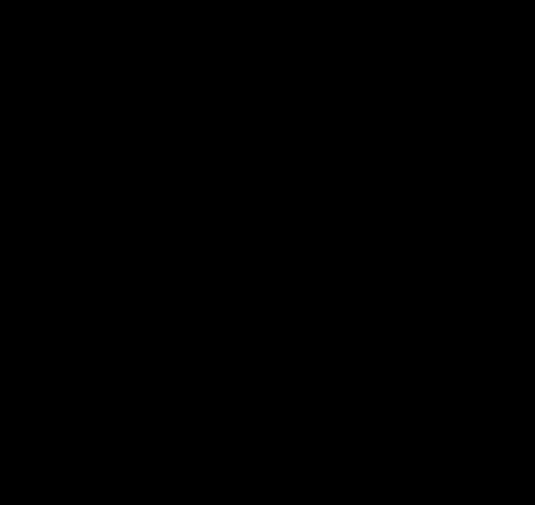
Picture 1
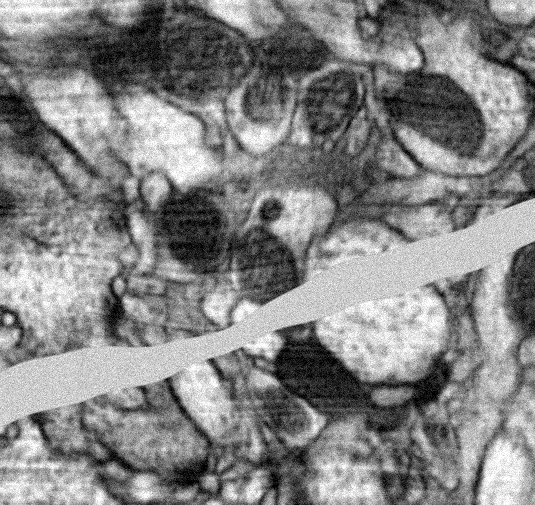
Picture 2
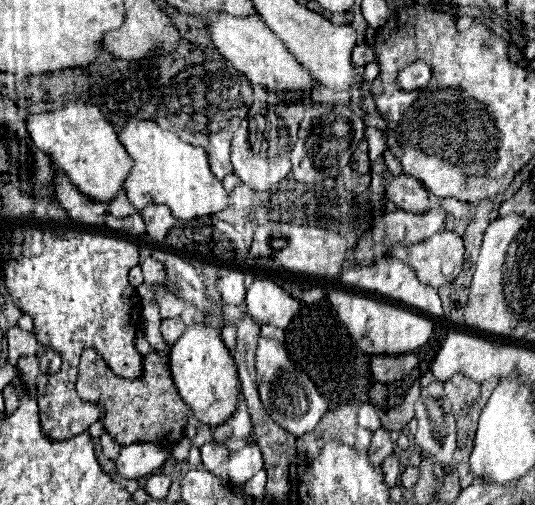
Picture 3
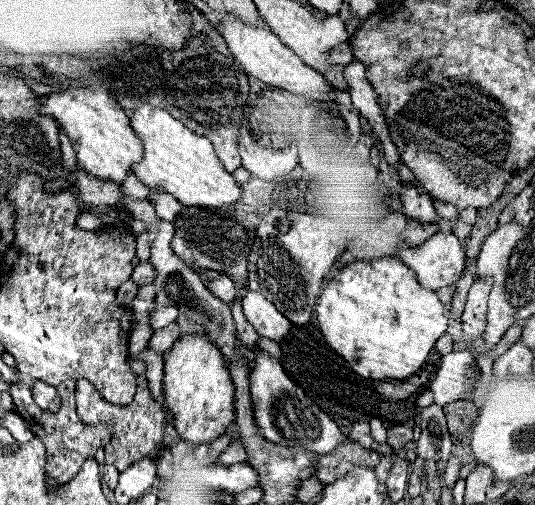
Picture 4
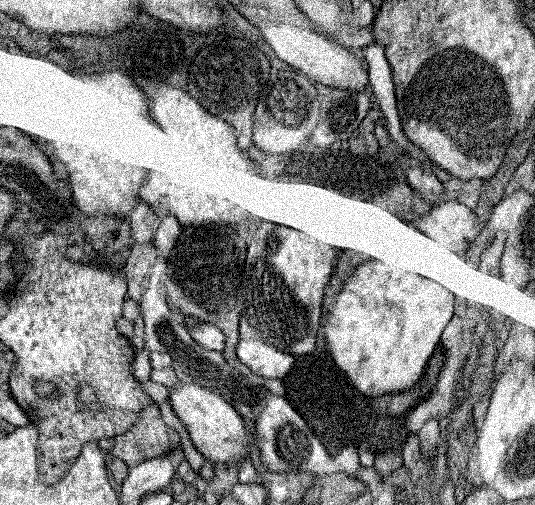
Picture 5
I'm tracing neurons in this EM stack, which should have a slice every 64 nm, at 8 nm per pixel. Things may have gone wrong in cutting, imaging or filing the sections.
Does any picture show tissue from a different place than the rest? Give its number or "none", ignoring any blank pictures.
none

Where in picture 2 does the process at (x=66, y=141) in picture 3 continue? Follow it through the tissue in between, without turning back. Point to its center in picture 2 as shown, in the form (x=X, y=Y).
(x=77, y=104)

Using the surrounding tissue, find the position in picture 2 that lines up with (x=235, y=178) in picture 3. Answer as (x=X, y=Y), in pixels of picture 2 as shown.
(x=235, y=147)

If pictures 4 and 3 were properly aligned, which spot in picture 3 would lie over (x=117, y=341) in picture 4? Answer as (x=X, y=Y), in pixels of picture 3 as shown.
(x=131, y=321)

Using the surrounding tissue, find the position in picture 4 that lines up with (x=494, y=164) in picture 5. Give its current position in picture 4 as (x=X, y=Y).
(x=491, y=193)

